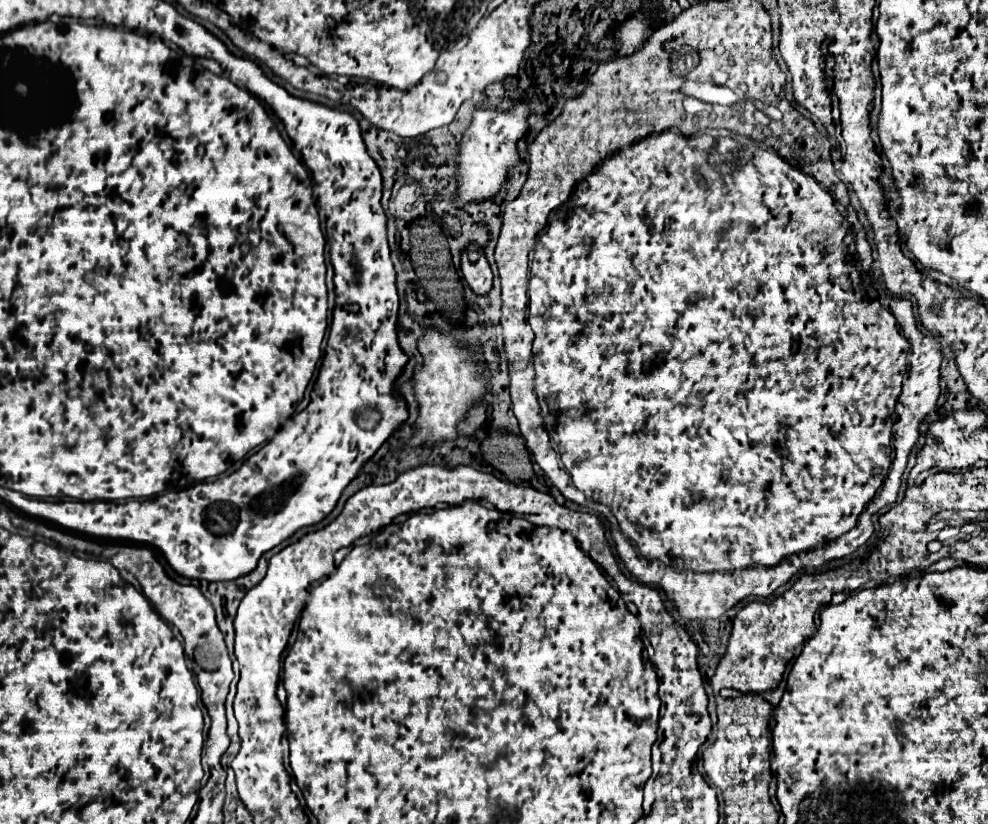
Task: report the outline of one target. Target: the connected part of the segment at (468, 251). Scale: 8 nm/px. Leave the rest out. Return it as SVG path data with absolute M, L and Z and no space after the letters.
M468 243L468 247L462 251L460 269L462 269L466 283L472 287L474 293L484 295L490 291L492 271L490 271L486 255L482 253L482 247L478 243Z

